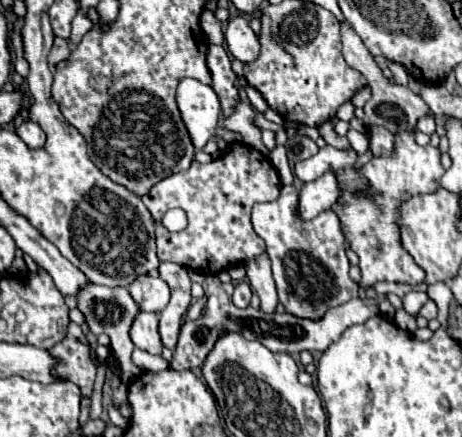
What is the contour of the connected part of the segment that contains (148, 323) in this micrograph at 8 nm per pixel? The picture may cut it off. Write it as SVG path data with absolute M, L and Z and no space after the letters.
M137 312L137 316L133 318L129 336L133 340L133 344L149 354L161 356L163 344L161 338L157 336L157 314L153 312Z

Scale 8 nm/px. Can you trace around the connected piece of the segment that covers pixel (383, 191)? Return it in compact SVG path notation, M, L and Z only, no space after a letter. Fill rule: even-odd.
M411 130L395 134L395 144L391 156L375 156L361 168L355 168L357 152L353 148L339 150L333 146L321 148L309 160L295 164L295 174L303 182L313 182L325 172L333 172L339 182L341 198L337 200L333 212L341 220L343 236L349 248L359 256L361 284L365 288L375 282L401 282L401 284L421 284L425 282L425 272L415 264L409 252L401 246L399 232L399 206L415 194L431 194L441 188L443 166L439 162L441 154L433 146L419 146ZM347 194L347 196L345 196Z

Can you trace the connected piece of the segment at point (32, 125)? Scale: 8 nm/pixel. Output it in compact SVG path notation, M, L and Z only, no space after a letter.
M23 122L21 126L17 126L15 132L29 148L41 148L45 144L45 132L37 122Z

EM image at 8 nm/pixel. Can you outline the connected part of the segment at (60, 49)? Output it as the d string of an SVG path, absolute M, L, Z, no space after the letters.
M55 38L55 42L53 42L53 48L51 48L51 54L49 54L49 66L53 68L55 64L59 64L61 60L67 60L69 58L69 52L71 52L71 48L69 48L69 42L65 40L65 38Z

